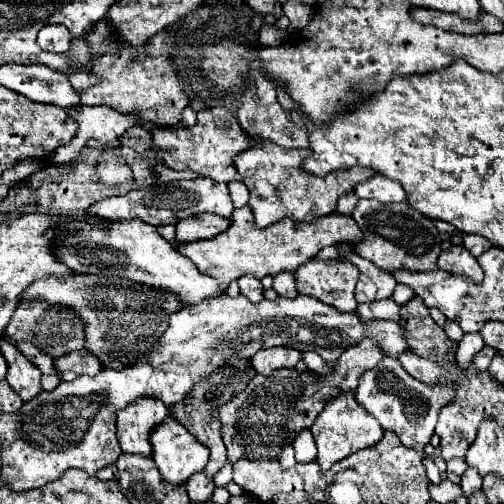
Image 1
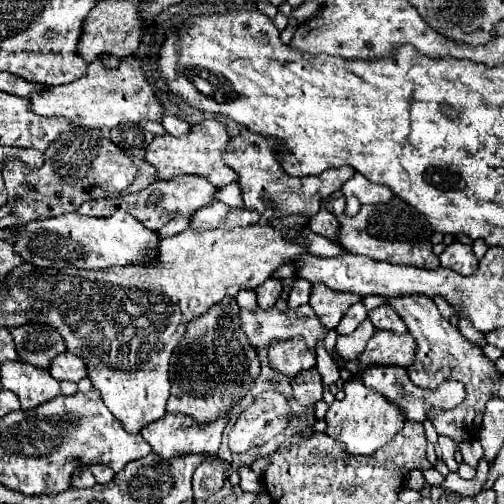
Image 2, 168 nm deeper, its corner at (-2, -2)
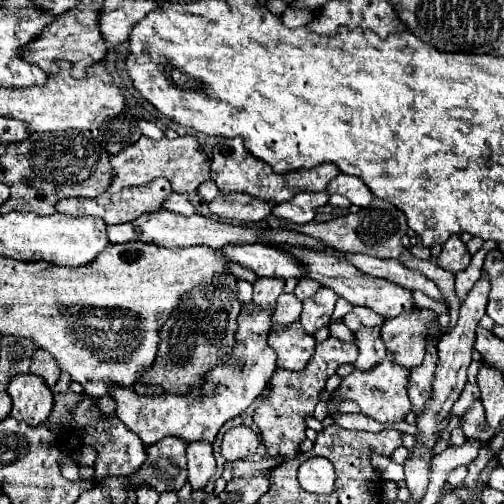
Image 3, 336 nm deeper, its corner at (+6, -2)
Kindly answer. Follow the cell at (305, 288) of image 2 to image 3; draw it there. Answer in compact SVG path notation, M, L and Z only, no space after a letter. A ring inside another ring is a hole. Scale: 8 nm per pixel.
M300 279L300 283L298 283L298 287L296 287L294 295L296 295L300 301L304 301L304 299L308 299L308 297L316 295L318 287L322 287L322 285L320 285L320 283L316 283L316 281L312 281L312 279Z

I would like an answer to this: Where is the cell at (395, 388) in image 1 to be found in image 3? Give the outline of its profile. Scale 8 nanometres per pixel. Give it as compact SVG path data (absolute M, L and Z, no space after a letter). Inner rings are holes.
M360 327L354 333L354 337L356 337L356 345L360 349L360 355L354 363L356 369L374 367L386 355L386 347L380 337L380 327Z

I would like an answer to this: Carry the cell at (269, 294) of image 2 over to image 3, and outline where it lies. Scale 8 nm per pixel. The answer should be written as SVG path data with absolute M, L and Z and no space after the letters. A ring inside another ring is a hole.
M256 279L254 281L254 301L260 303L260 307L274 307L278 295L282 293L284 287L284 279Z

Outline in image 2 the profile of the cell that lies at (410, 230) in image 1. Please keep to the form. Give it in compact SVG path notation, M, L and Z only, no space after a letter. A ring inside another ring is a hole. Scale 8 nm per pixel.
M394 197L388 203L380 205L362 205L358 215L350 217L344 211L344 201L336 199L336 217L340 221L340 243L358 255L368 255L378 261L390 261L396 265L412 265L420 269L438 269L440 259L432 253L432 227L428 219L404 203L402 199ZM342 207L342 209L340 209Z

